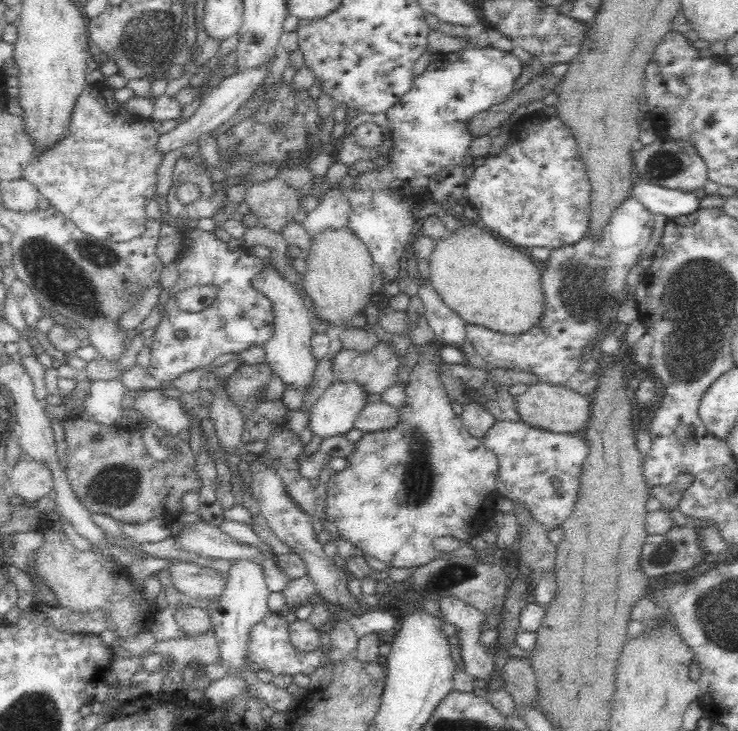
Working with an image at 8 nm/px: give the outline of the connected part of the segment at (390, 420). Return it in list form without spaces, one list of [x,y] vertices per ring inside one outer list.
[[[384,402],[366,403],[354,420],[353,427],[363,433],[386,430],[398,422],[398,409]]]

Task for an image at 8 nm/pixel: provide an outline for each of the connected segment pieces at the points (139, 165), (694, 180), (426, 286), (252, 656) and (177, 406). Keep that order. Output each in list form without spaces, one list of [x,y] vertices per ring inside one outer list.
[[[88,84],[74,105],[69,134],[28,161],[21,178],[31,182],[64,217],[89,237],[108,242],[128,242],[146,228],[146,203],[157,197],[157,170],[165,153],[157,149],[160,133],[152,123],[127,113],[125,103],[114,101],[114,89]]]
[[[659,133],[659,137],[654,142],[643,146],[641,150],[632,153],[632,155],[634,170],[637,172],[638,178],[646,183],[684,192],[701,193],[707,182],[706,163],[702,157],[698,156],[694,145],[690,145],[686,141],[664,139]]]
[[[428,279],[420,286],[418,294],[426,307],[426,317],[436,340],[443,345],[451,345],[462,350],[462,344],[468,341],[465,334],[467,323],[444,304],[442,297],[432,290]]]
[[[268,613],[256,626],[250,631],[247,658],[258,664],[261,669],[270,670],[272,674],[289,674],[294,676],[298,672],[310,674],[318,666],[326,664],[326,654],[318,647],[310,652],[296,651],[290,643],[288,634],[289,624],[285,621],[285,614]]]
[[[154,389],[138,392],[138,400],[131,407],[150,420],[153,428],[160,428],[172,437],[178,437],[180,431],[188,429],[191,424],[178,399],[168,398]]]

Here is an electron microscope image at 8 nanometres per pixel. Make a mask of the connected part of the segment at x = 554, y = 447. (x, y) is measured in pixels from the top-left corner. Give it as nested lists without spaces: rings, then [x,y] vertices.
[[[522,420],[496,421],[481,439],[499,463],[498,497],[512,500],[520,509],[526,509],[530,518],[544,525],[547,531],[561,528],[577,504],[582,469],[590,454],[582,434],[543,431]]]

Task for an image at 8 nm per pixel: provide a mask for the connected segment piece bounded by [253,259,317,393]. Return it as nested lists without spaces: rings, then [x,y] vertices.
[[[264,259],[262,270],[254,276],[253,285],[258,292],[270,299],[274,314],[273,334],[270,340],[263,345],[266,352],[266,363],[273,373],[280,377],[284,385],[302,388],[306,393],[317,368],[317,362],[311,352],[311,339],[314,334],[312,306],[309,305],[302,291],[298,291],[296,286],[286,281],[268,259]]]

